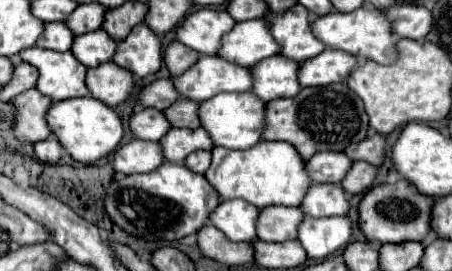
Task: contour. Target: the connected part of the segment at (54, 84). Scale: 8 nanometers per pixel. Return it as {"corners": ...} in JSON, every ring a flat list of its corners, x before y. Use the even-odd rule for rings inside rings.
{"corners":[[29,47,21,51,19,57,39,69,37,89,53,101,89,95,89,89,85,87,87,67,83,67,83,63,79,63,71,51,59,53,41,47]]}

